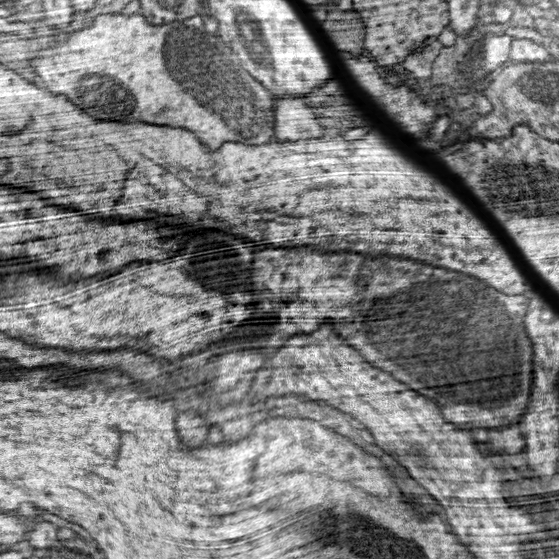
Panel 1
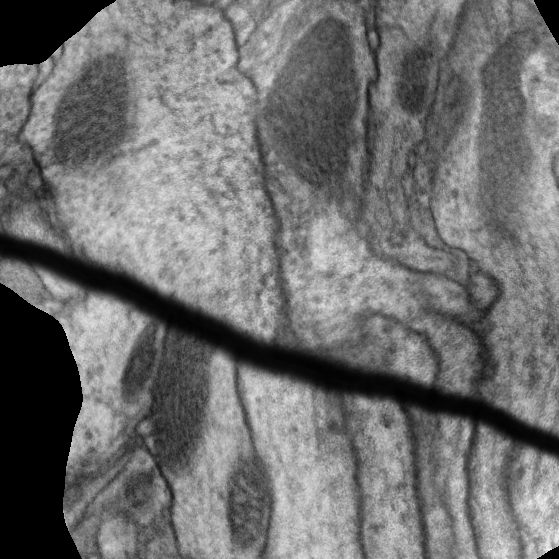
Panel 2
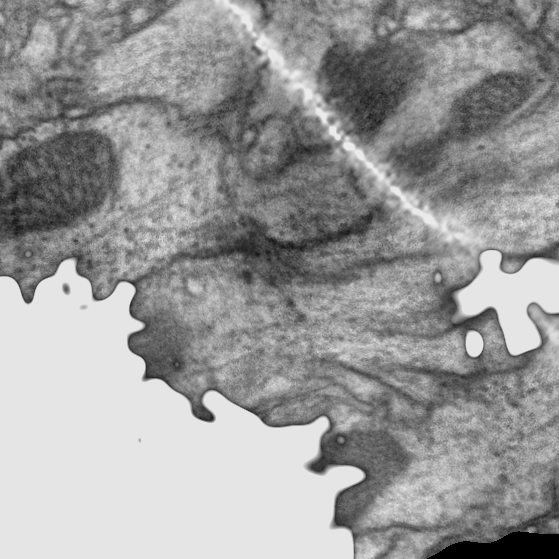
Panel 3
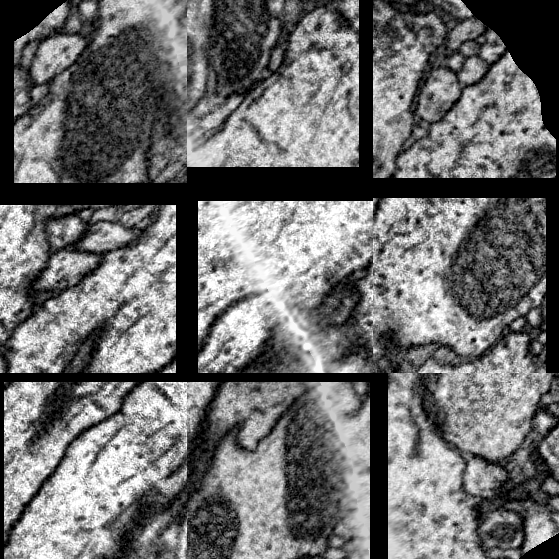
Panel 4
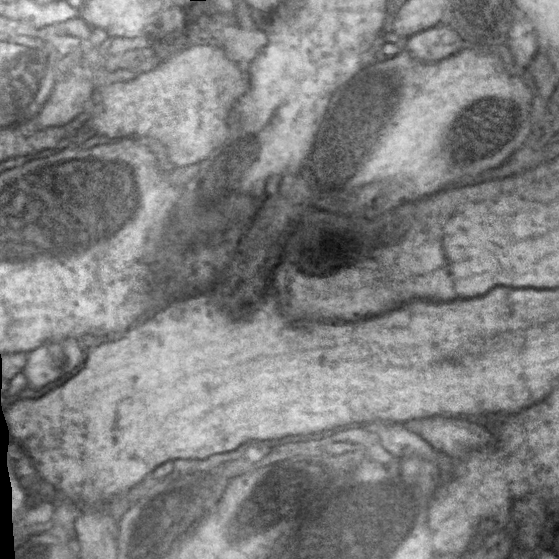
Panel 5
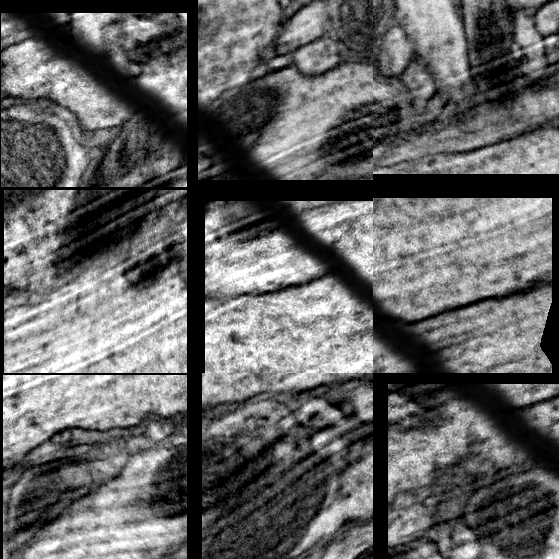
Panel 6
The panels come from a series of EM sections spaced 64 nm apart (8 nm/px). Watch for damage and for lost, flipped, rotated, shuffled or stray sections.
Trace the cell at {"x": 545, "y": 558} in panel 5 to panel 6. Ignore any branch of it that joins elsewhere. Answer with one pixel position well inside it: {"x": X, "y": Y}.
{"x": 464, "y": 550}

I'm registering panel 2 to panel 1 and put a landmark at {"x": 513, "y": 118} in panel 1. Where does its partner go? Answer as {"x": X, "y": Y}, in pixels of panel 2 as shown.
{"x": 11, "y": 147}

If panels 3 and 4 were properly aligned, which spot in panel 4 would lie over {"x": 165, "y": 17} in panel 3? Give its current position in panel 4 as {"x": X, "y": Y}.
{"x": 521, "y": 426}

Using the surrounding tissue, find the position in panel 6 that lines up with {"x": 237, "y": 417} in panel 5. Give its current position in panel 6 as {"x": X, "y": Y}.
{"x": 139, "y": 389}

